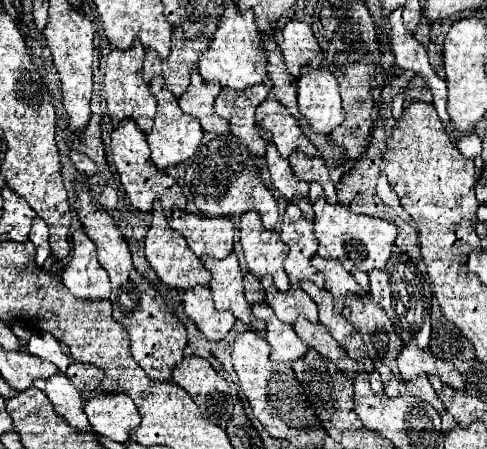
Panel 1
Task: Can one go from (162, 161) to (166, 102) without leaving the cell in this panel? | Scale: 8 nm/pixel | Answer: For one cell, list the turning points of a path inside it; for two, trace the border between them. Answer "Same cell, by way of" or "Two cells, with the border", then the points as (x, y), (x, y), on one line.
Same cell, by way of (164, 159)

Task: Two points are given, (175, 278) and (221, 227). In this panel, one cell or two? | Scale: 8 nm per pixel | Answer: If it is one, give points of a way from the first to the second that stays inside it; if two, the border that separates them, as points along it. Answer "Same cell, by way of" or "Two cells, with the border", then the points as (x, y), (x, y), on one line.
Two cells, with the border (167, 221), (177, 233), (184, 236), (190, 250), (203, 261)

